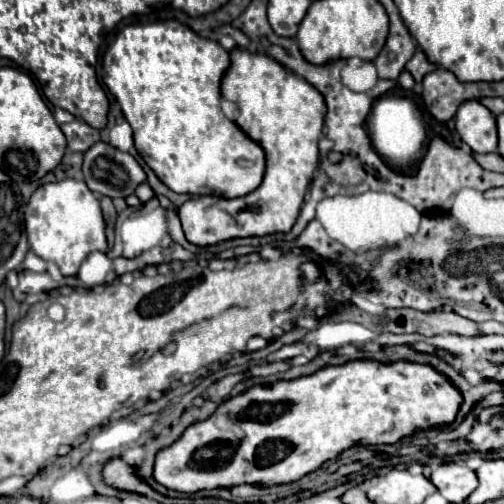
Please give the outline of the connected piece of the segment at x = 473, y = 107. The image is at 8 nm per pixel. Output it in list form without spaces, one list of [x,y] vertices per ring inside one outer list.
[[[464,101],[454,117],[460,139],[474,153],[494,153],[498,145],[496,119],[480,101]]]

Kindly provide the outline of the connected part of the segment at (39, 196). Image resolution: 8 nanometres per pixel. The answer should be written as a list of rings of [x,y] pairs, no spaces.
[[[64,179],[60,183],[46,183],[38,187],[26,207],[24,227],[30,249],[44,261],[56,263],[60,273],[66,277],[76,275],[82,261],[90,253],[106,253],[108,250],[100,201],[94,197],[84,181]]]

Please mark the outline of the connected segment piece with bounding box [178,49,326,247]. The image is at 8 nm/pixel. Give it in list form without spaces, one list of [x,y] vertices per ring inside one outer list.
[[[232,49],[230,69],[222,79],[222,97],[238,105],[236,125],[264,149],[266,173],[262,185],[240,199],[192,197],[178,207],[182,231],[196,247],[210,247],[238,237],[288,233],[320,163],[318,143],[324,137],[326,103],[306,79],[296,77],[268,55]]]

